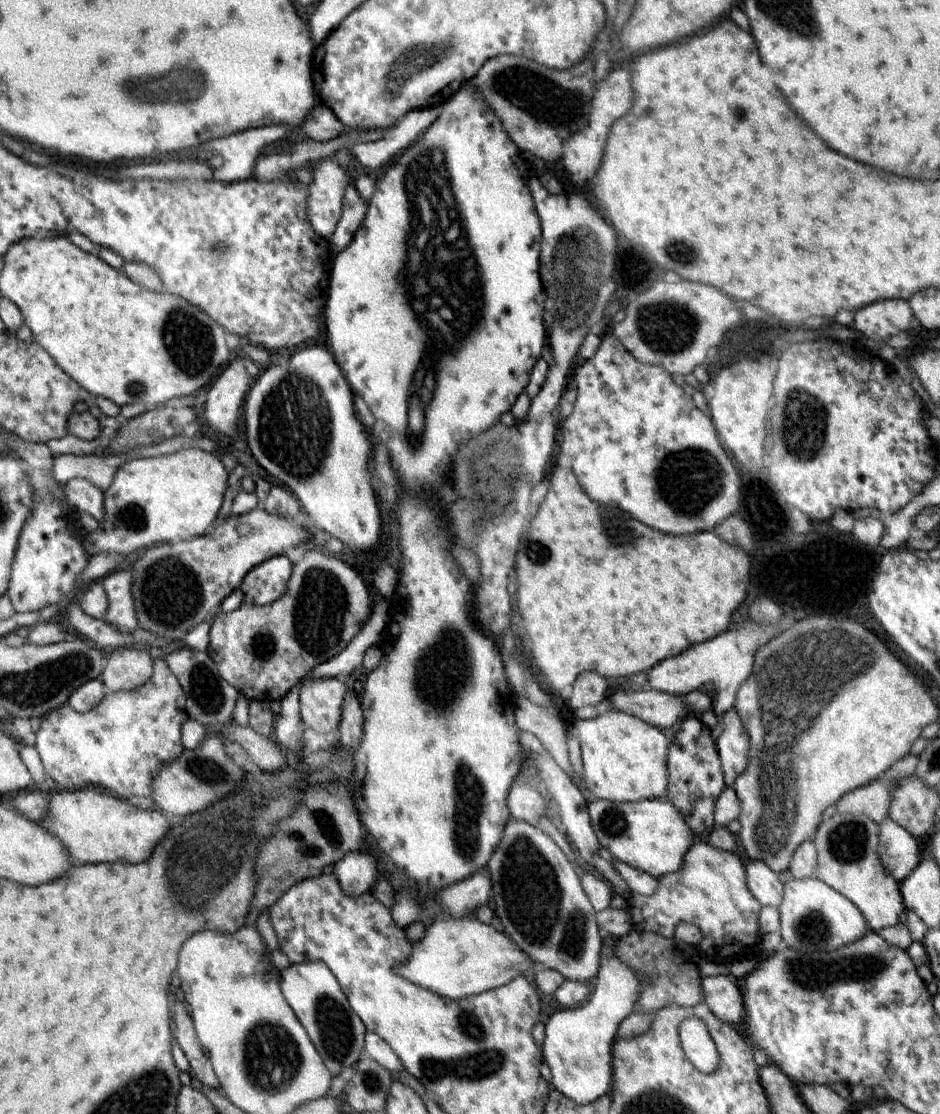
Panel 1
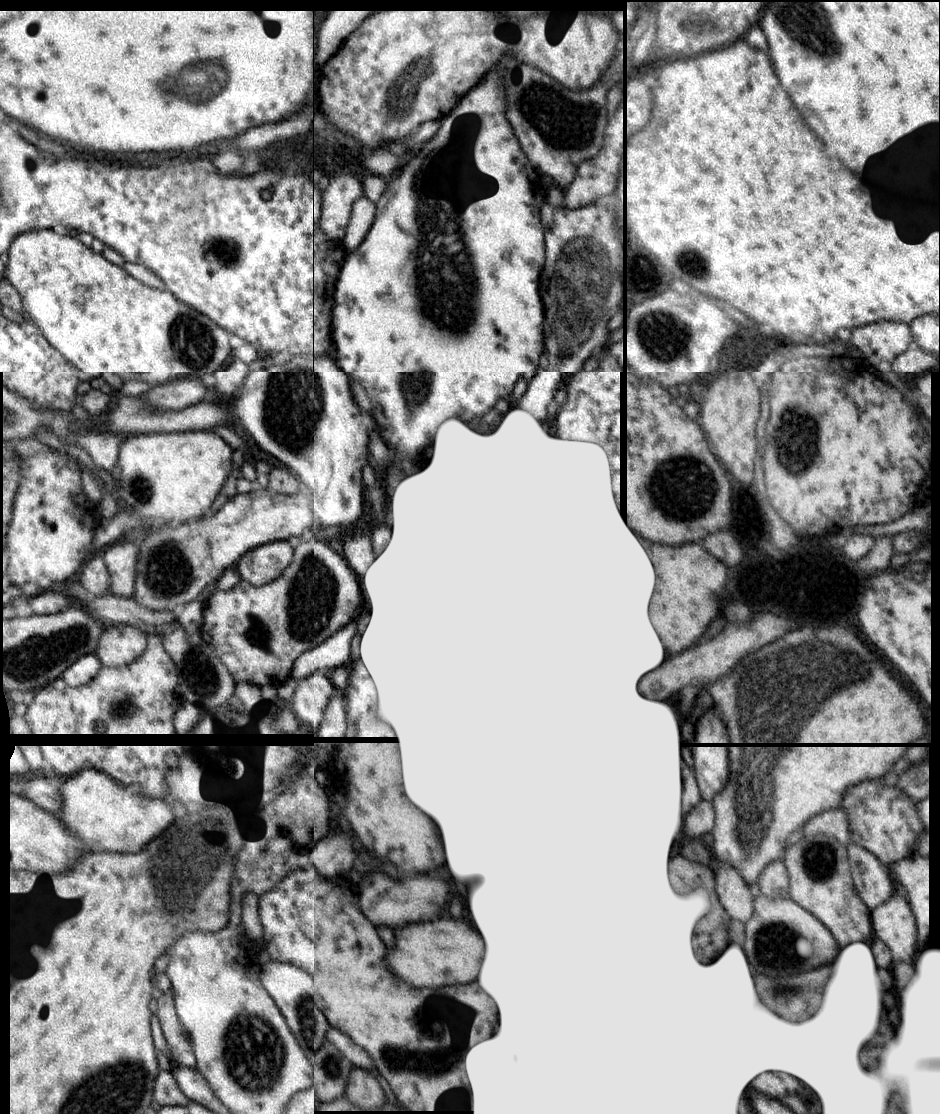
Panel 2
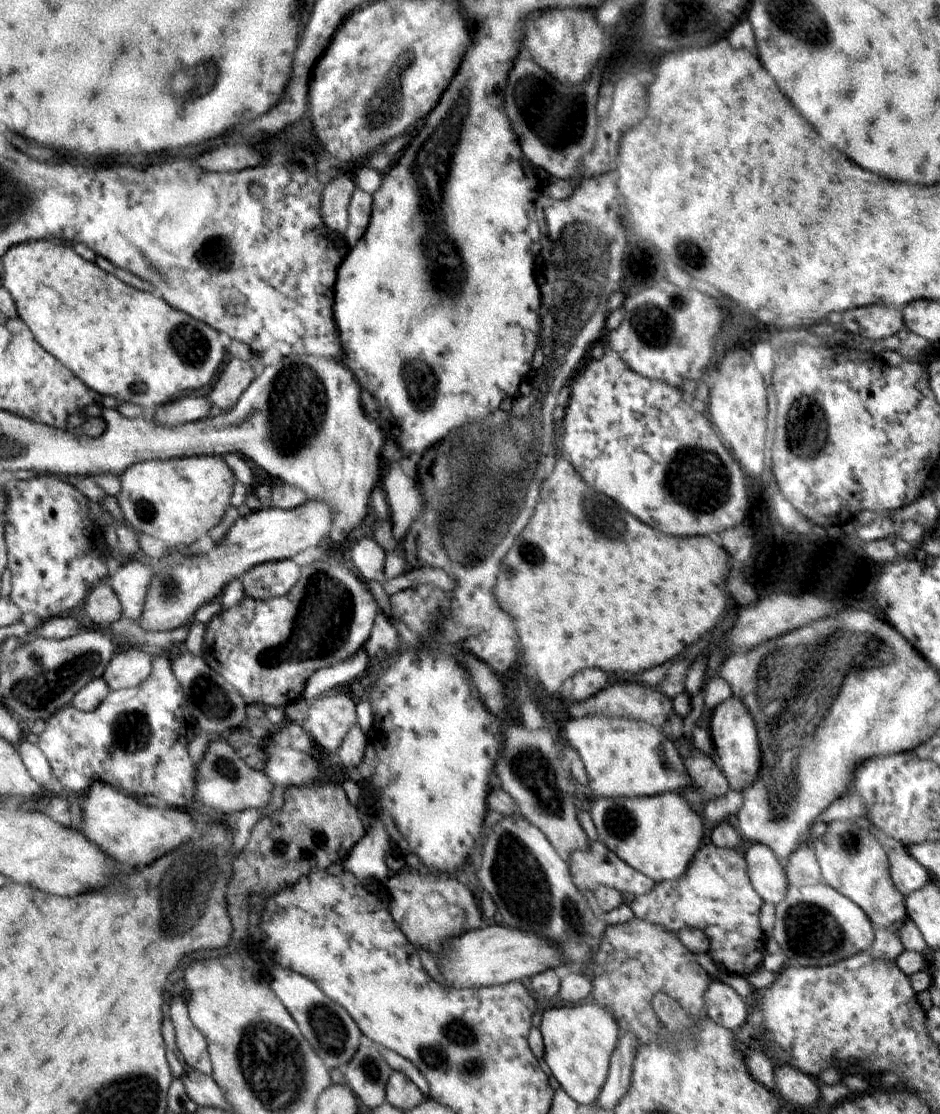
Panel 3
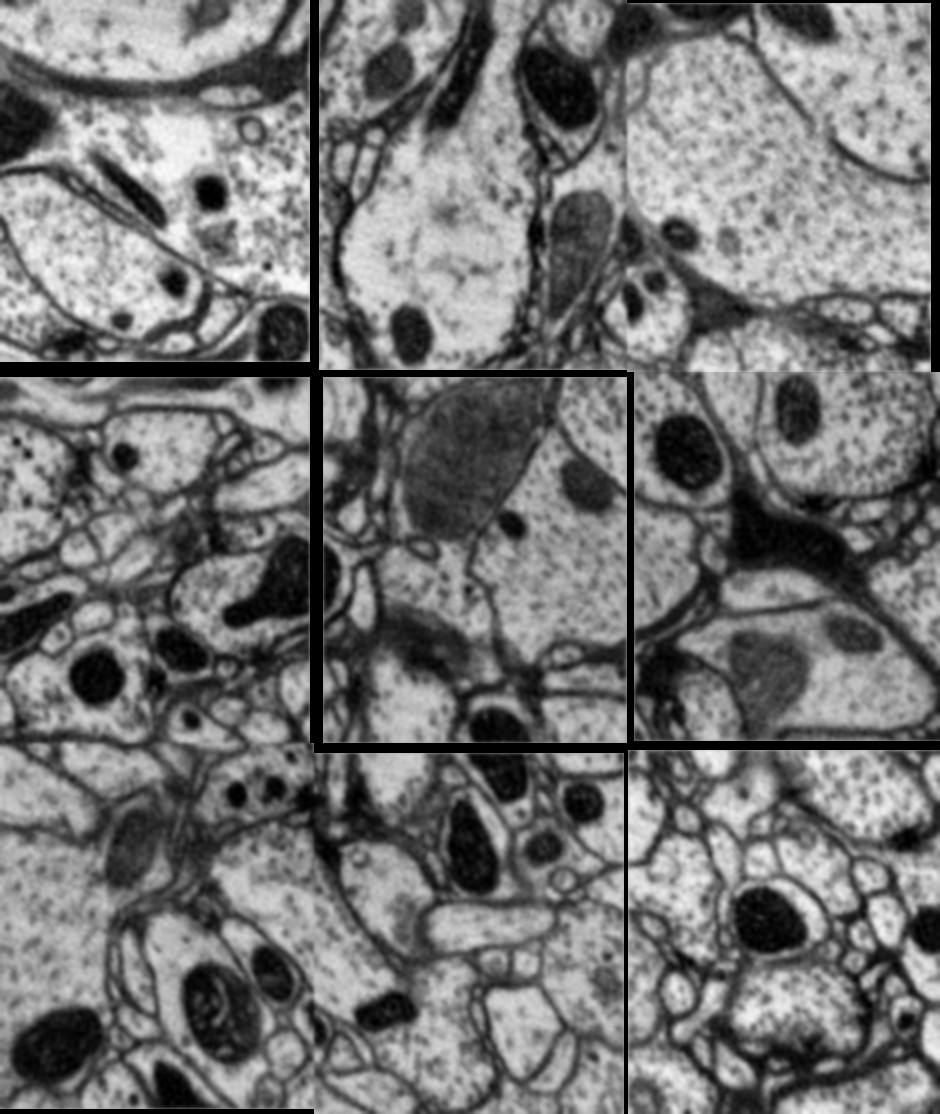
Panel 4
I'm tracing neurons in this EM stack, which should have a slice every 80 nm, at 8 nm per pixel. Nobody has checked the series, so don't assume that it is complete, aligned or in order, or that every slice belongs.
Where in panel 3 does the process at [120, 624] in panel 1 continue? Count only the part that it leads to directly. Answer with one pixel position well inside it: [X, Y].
[131, 581]

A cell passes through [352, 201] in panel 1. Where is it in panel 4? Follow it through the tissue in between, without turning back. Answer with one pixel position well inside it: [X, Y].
[367, 161]

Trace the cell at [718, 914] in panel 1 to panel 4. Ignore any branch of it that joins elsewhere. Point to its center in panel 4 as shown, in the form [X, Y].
[679, 884]

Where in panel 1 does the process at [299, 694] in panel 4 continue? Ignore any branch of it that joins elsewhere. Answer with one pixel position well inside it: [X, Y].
[321, 702]

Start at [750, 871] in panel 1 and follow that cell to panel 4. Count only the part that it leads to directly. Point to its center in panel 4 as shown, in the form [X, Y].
[725, 851]

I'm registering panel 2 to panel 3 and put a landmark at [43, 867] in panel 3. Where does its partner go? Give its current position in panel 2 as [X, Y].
[35, 851]

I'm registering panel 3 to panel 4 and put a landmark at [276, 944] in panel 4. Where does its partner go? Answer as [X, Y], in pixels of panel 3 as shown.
[326, 996]

